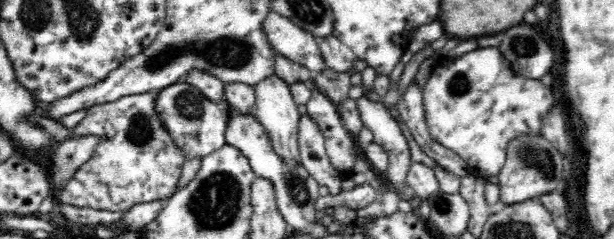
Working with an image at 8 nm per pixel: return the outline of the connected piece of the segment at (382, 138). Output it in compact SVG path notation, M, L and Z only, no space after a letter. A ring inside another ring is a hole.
M362 97L359 99L359 109L363 125L370 127L372 133L374 133L374 143L382 146L382 149L386 152L387 168L383 172L383 176L387 181L389 189L396 194L400 201L404 200L411 204L411 202L418 198L418 195L416 195L416 191L410 187L410 183L407 181L408 173L414 162L412 162L410 144L408 144L402 128L400 128L398 122L392 117L382 102L374 102Z

